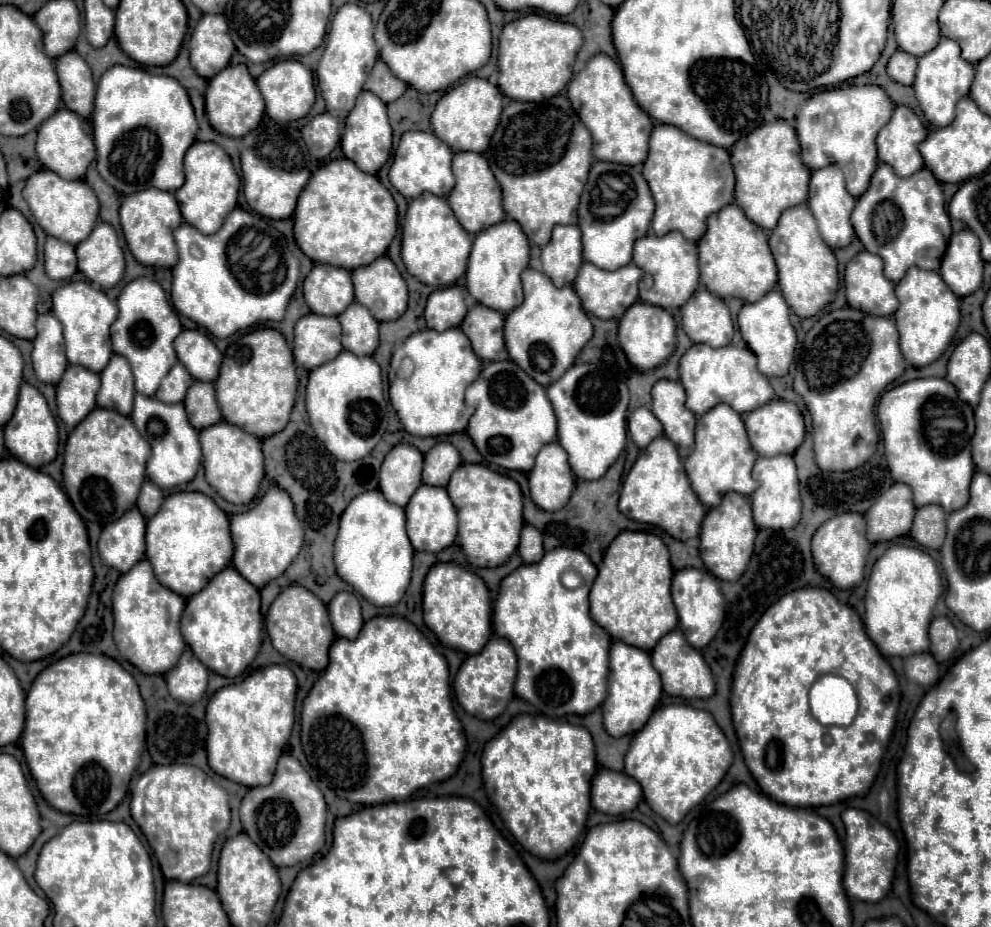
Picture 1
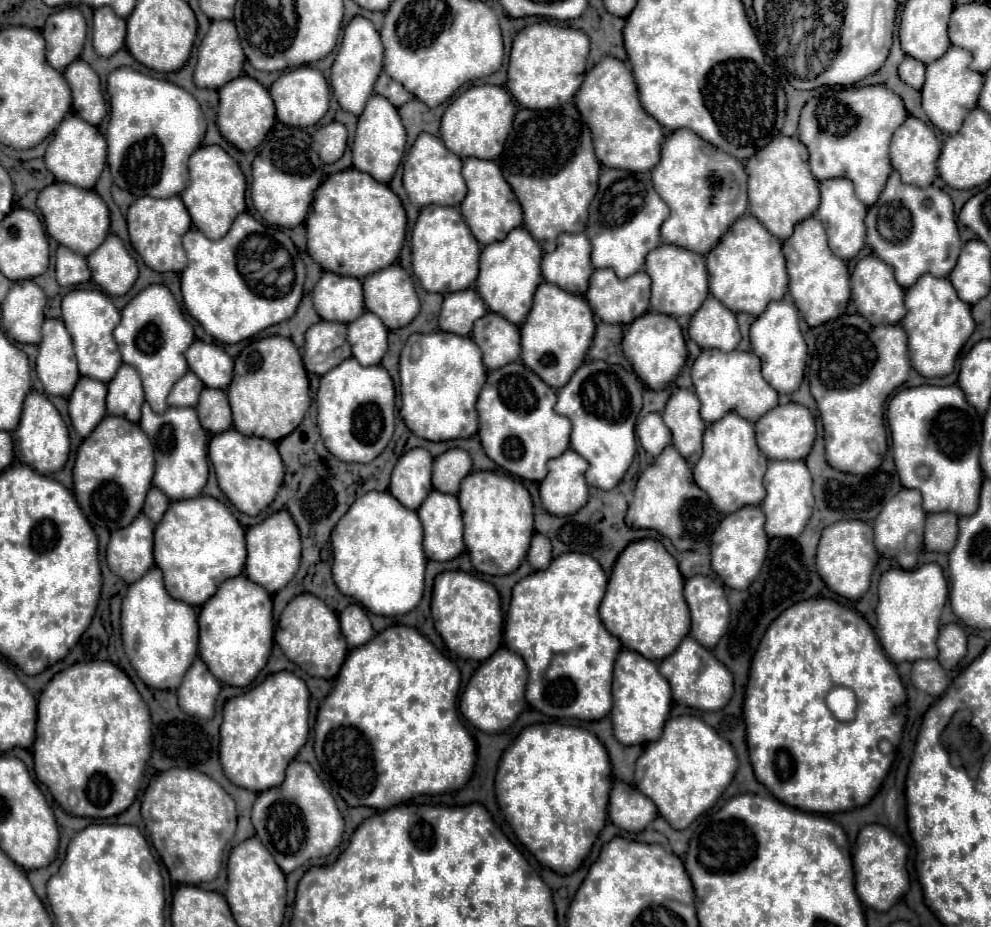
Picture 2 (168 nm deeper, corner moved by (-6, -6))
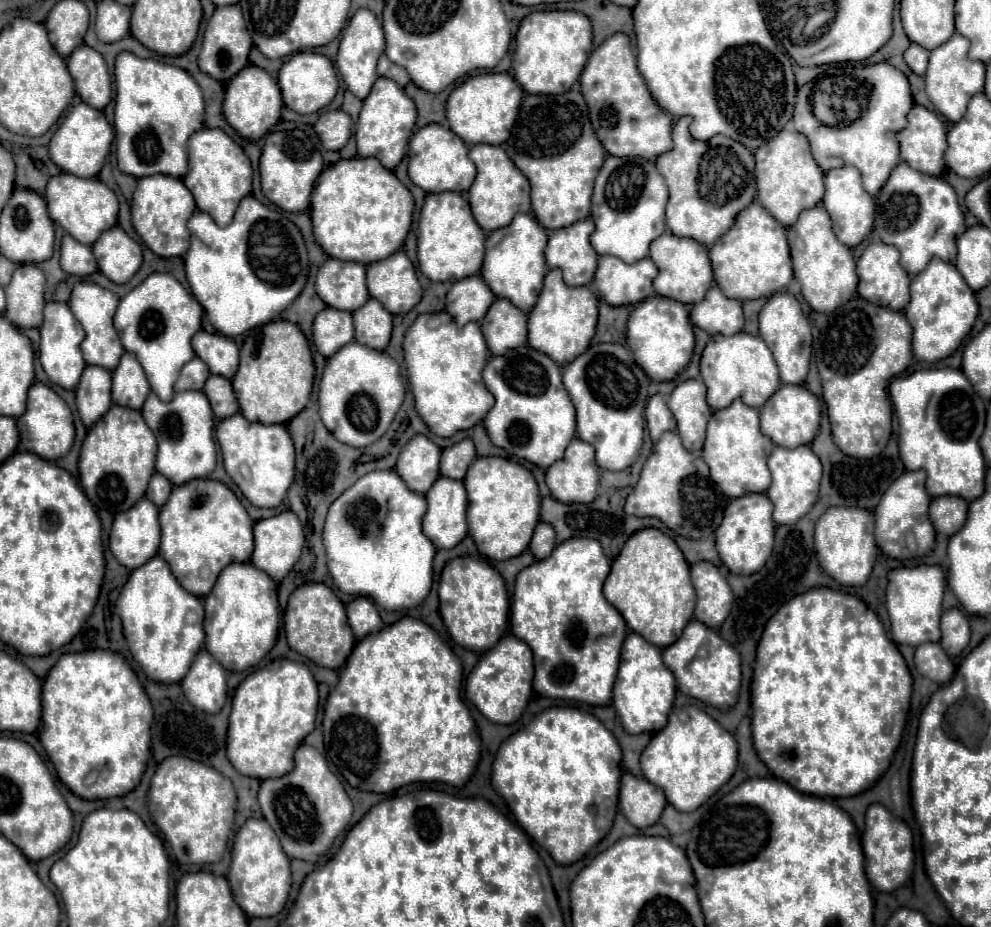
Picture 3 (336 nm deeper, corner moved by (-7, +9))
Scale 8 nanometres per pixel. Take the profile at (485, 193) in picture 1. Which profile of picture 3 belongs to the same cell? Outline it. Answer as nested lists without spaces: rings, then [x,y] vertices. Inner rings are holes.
[[[476,144],[470,147],[470,159],[478,167],[476,181],[472,183],[468,191],[468,201],[472,207],[472,215],[476,215],[476,223],[484,231],[496,231],[502,229],[512,221],[516,213],[528,213],[530,211],[530,185],[528,179],[516,169],[512,159],[502,147],[494,147],[488,144]]]

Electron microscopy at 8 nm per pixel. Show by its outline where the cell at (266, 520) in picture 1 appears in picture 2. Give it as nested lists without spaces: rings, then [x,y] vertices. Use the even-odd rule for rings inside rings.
[[[287,510],[273,512],[261,524],[247,528],[247,564],[245,574],[255,580],[255,584],[263,584],[267,592],[275,594],[281,590],[297,572],[301,560],[301,538],[299,528],[295,526],[291,514]]]

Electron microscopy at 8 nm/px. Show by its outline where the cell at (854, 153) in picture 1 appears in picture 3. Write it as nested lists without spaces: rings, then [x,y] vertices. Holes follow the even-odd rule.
[[[886,61],[858,67],[842,79],[838,79],[838,67],[830,65],[824,79],[818,77],[798,89],[794,125],[810,141],[810,151],[822,171],[854,165],[862,173],[864,189],[876,197],[892,169],[900,163],[900,147],[892,133],[904,129],[912,105],[906,75]]]

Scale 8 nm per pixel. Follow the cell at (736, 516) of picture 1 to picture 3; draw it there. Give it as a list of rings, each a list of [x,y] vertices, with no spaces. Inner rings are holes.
[[[748,493],[732,499],[724,511],[724,519],[716,529],[716,549],[722,563],[736,575],[752,575],[764,567],[764,561],[772,555],[776,525],[772,521],[772,501],[766,493]]]

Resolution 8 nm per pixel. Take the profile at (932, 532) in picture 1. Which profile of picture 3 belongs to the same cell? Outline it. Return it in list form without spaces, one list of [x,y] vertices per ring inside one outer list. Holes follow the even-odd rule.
[[[934,497],[930,503],[930,519],[940,535],[950,537],[960,531],[968,515],[968,501],[962,497]]]

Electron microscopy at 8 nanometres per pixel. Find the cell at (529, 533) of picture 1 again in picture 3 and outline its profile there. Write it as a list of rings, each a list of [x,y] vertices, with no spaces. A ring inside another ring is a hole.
[[[540,521],[536,525],[536,533],[532,537],[530,551],[534,553],[536,559],[544,559],[544,557],[548,557],[548,553],[552,553],[552,549],[554,549],[554,529],[552,529],[552,525]]]

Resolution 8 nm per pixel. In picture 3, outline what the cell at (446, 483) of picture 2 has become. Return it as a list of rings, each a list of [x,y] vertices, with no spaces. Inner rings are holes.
[[[464,439],[448,449],[442,451],[442,461],[440,461],[440,473],[450,479],[464,479],[468,465],[476,459],[476,449],[472,439]]]

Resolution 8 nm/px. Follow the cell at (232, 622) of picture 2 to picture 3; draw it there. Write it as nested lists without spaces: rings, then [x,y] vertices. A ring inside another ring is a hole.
[[[232,563],[220,573],[214,589],[206,595],[206,649],[226,671],[254,667],[274,647],[280,627],[279,583],[252,563]]]

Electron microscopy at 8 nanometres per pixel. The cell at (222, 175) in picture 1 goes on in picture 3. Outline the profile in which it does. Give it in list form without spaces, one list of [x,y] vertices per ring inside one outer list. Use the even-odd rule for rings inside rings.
[[[204,127],[188,139],[188,163],[190,171],[184,177],[184,185],[194,195],[196,207],[204,213],[210,213],[220,227],[228,225],[240,199],[252,191],[252,165],[244,149],[234,143],[222,129]]]

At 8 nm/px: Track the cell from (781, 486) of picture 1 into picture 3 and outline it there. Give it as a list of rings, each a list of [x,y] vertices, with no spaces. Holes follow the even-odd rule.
[[[800,445],[796,449],[774,447],[772,455],[768,457],[768,469],[772,473],[772,485],[768,489],[768,497],[774,503],[774,521],[776,525],[792,525],[800,517],[804,517],[818,499],[822,465],[820,459],[814,455],[810,445]]]

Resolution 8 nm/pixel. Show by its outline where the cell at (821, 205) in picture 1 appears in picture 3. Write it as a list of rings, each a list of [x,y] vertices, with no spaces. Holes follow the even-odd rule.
[[[842,167],[842,169],[832,169],[826,173],[826,195],[824,195],[824,207],[828,215],[832,217],[834,223],[834,233],[836,237],[848,245],[856,247],[864,241],[864,237],[872,231],[874,227],[874,199],[864,191],[862,187],[862,177],[856,167]]]

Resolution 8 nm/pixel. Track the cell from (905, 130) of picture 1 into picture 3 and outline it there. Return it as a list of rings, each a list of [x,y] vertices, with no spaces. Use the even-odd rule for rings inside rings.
[[[914,105],[908,113],[908,127],[896,133],[900,143],[900,157],[912,169],[932,177],[944,171],[946,127],[936,113],[922,105]]]

